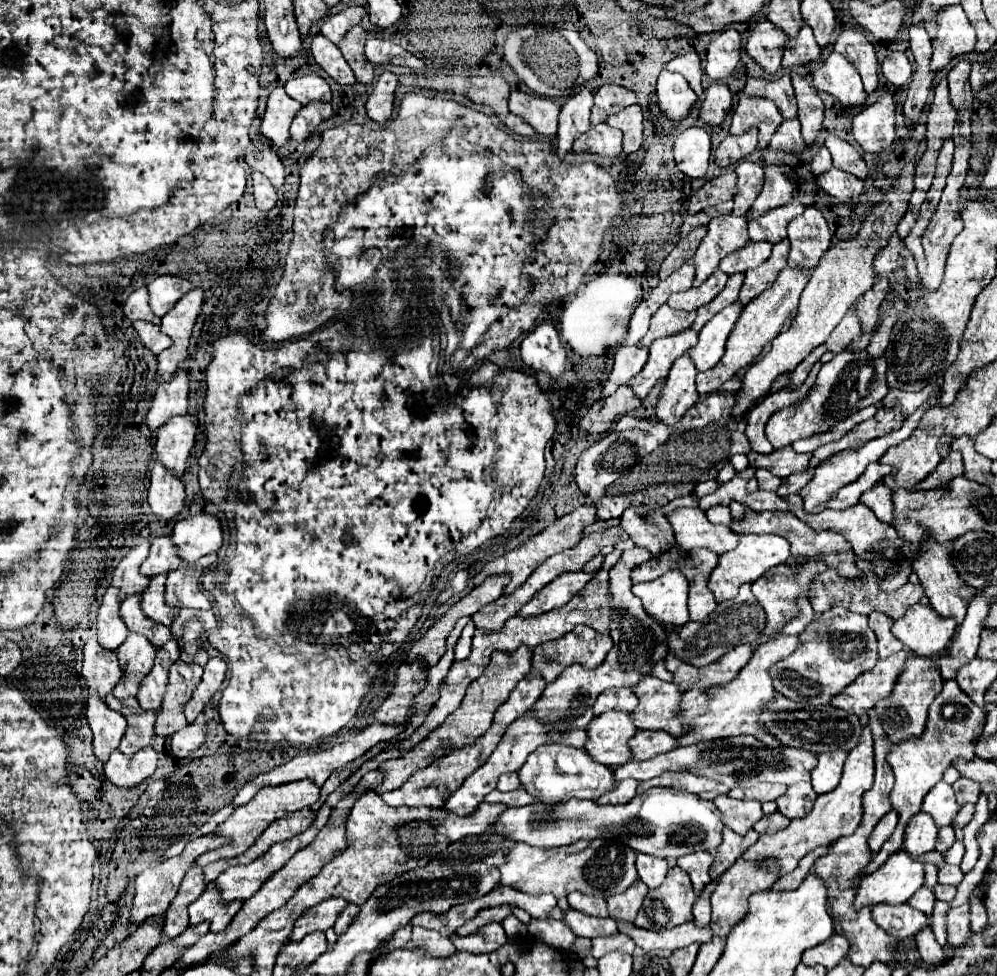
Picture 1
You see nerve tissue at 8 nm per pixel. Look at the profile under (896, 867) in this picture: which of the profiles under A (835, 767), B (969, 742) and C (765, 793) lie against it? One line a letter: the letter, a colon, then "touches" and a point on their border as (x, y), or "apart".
A: apart
B: touches (883, 864)
C: apart

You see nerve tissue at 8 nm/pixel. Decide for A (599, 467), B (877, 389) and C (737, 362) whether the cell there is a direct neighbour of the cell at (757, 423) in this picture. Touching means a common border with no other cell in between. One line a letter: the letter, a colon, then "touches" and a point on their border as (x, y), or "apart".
A: touches (748, 440)
B: touches (786, 406)
C: apart

